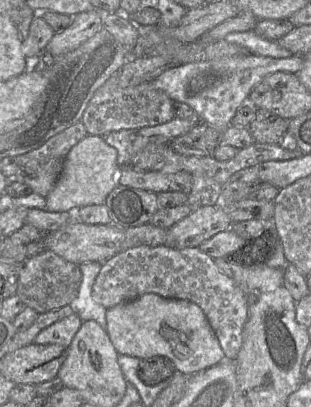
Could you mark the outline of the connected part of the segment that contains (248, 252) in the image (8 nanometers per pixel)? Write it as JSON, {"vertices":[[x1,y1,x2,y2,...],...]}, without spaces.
{"vertices":[[271,222,265,223,265,231,257,238,246,240,242,248,231,254,228,258,243,267,252,267,265,263,279,242,278,234,271,226]]}

